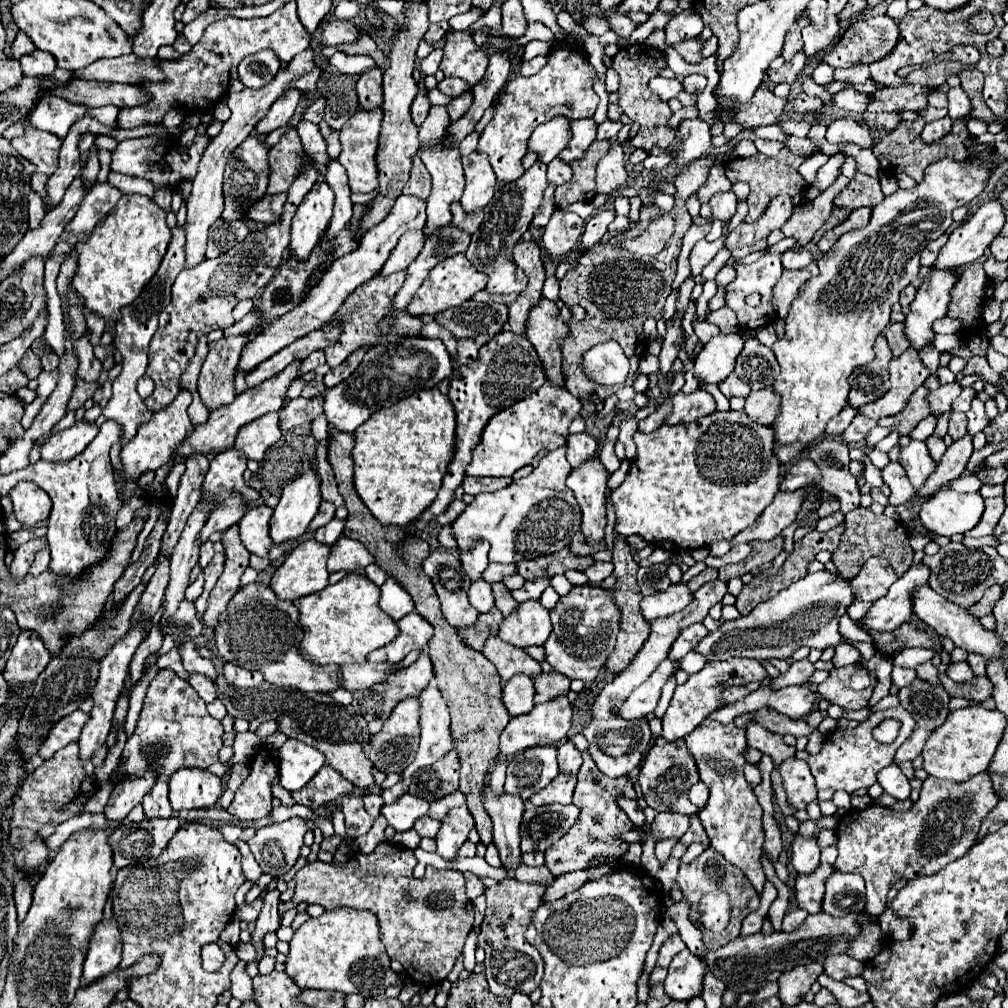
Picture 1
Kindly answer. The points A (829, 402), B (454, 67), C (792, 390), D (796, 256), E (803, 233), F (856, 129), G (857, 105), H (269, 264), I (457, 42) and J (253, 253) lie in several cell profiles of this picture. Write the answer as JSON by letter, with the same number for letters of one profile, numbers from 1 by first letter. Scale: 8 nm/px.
{"A":1,"B":2,"C":1,"D":3,"E":4,"F":5,"G":6,"H":7,"I":2,"J":7}

